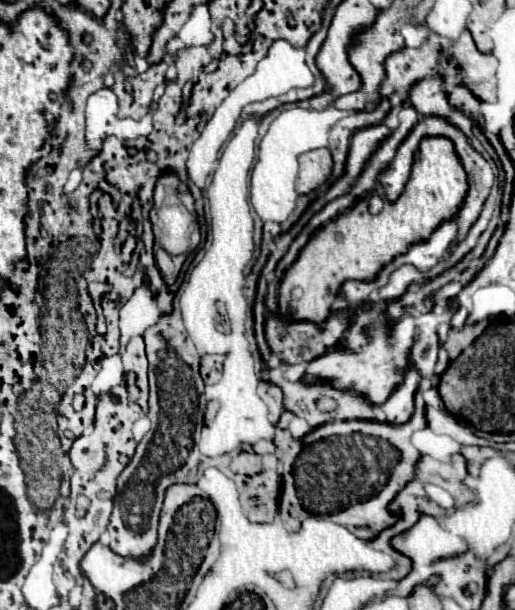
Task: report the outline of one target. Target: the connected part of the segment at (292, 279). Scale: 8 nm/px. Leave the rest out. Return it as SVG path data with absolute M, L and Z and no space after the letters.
M423 137L419 143L419 149L415 153L411 177L409 177L409 181L397 201L389 201L385 195L381 195L381 199L385 201L385 207L377 215L371 215L367 209L367 203L371 197L371 193L369 193L365 199L357 201L357 205L353 205L345 213L337 215L333 221L325 223L321 229L317 229L317 233L313 233L313 237L301 249L297 261L287 269L285 277L281 279L281 287L279 287L281 315L287 317L289 321L301 321L301 319L307 319L313 323L325 321L329 307L335 299L335 293L341 289L343 281L347 281L347 279L361 279L361 281L373 279L385 263L389 263L393 257L405 253L413 241L421 241L421 239L429 237L433 233L433 229L439 227L439 223L443 223L445 219L453 219L459 211L459 205L465 199L465 193L467 193L467 175L465 175L465 169L461 165L457 153L455 153L451 139Z

